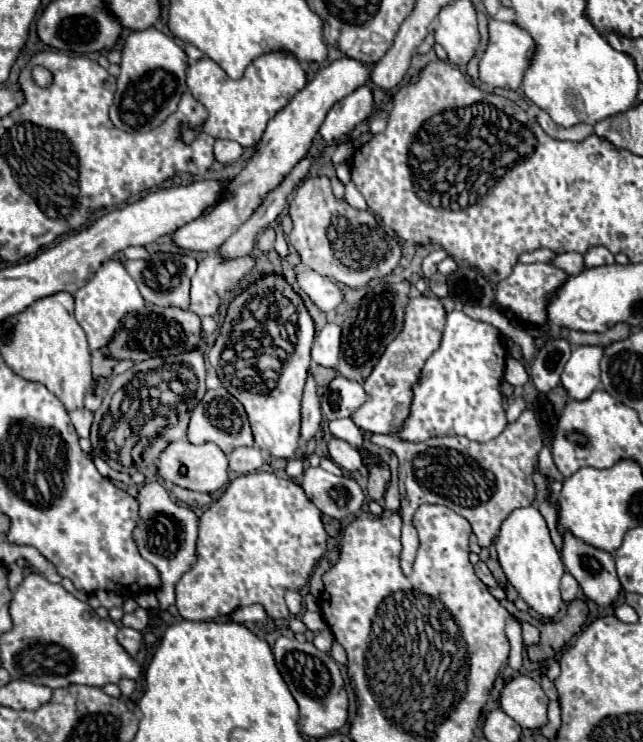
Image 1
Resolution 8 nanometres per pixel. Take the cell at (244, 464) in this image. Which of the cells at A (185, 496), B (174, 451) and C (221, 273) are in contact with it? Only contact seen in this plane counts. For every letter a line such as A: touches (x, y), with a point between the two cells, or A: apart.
A: apart
B: touches (227, 465)
C: apart

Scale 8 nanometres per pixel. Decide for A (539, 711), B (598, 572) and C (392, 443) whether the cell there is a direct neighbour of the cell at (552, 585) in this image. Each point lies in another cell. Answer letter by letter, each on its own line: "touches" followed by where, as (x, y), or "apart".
A: apart
B: touches (562, 561)
C: touches (507, 516)

